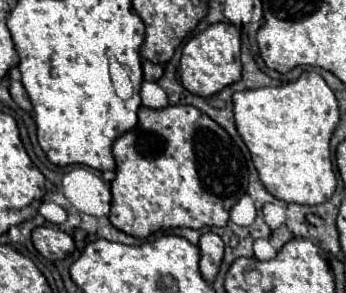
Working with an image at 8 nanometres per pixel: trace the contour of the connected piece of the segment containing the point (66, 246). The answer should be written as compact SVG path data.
M35 227L31 239L35 249L49 261L63 259L75 251L71 235L67 235L57 227Z

